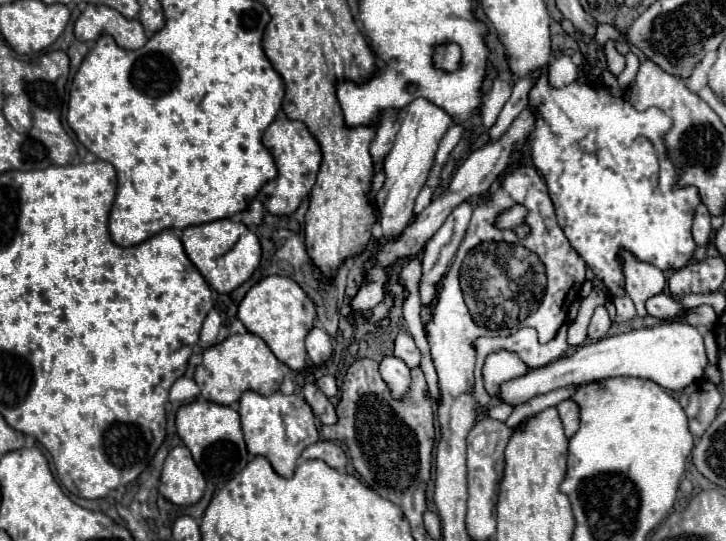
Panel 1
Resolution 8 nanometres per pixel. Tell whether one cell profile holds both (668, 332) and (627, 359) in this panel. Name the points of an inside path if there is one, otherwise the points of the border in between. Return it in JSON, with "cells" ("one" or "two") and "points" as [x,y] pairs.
{"cells":"one","points":[[652,357]]}

